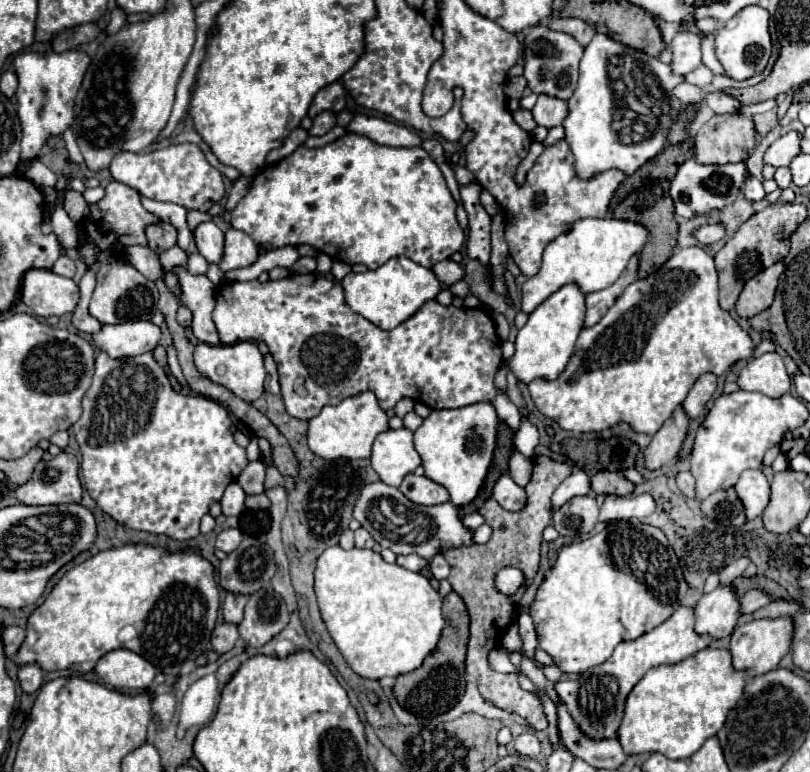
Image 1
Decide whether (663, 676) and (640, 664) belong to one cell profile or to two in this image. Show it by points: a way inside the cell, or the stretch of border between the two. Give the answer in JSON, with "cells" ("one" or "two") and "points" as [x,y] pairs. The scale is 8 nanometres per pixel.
{"cells":"two","points":[[616,738],[627,695],[645,676],[647,671],[655,667],[676,665],[687,659],[687,657],[695,655],[701,649],[713,646]]}

